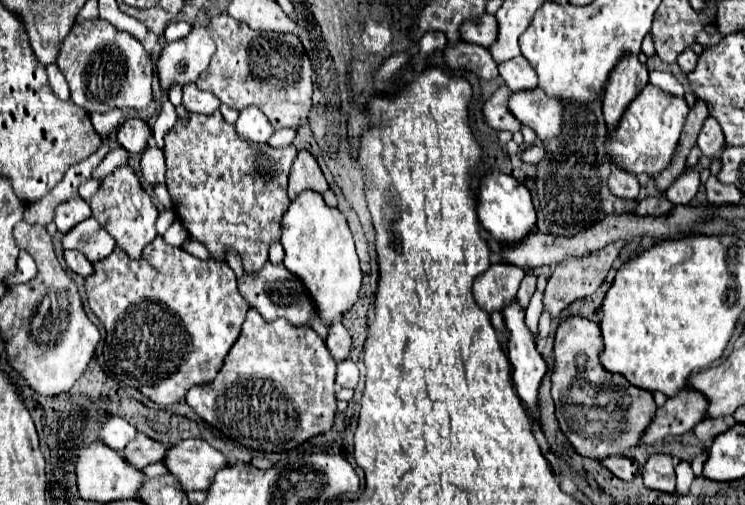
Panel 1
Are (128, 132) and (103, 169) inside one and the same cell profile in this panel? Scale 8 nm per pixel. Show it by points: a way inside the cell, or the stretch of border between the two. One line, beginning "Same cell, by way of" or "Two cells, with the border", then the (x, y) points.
Two cells, with the border (116, 144), (119, 144), (123, 149), (126, 149), (129, 152), (129, 155)

